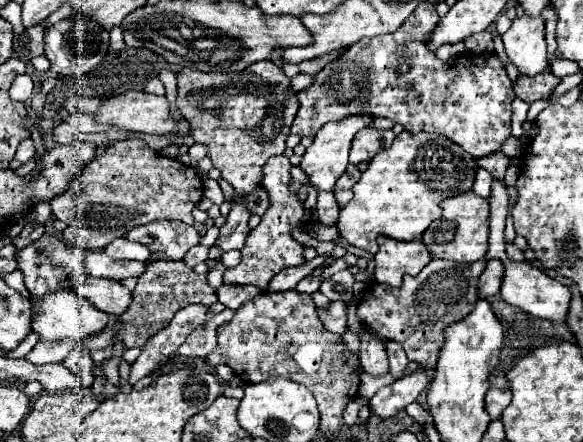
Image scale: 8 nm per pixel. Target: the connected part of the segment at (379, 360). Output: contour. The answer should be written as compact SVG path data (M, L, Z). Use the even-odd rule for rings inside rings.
M364 331L360 337L360 353L358 353L360 365L366 373L380 377L388 373L388 355L386 355L386 347L380 341L378 335Z

